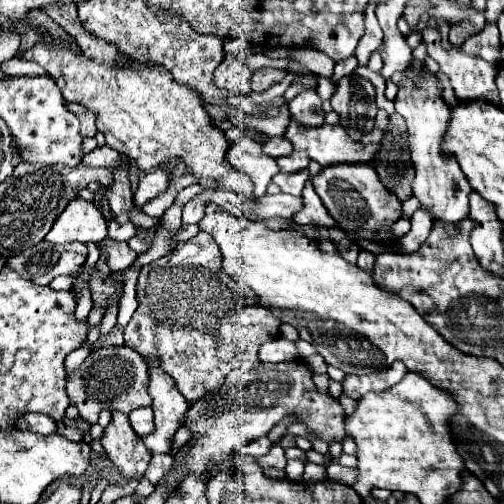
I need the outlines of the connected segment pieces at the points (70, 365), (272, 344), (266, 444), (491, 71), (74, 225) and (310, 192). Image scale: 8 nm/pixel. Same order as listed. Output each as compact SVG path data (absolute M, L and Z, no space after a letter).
M81 346L81 348L77 348L75 352L71 352L69 356L67 356L67 360L65 360L65 372L67 372L67 378L85 362L85 358L89 356L89 352L91 352L91 348L89 346Z
M275 338L261 346L259 360L261 362L289 362L297 360L297 344L287 338Z
M263 436L261 440L253 440L253 442L245 444L239 452L241 452L241 454L255 456L255 458L261 458L261 456L265 456L265 454L269 452L269 448L271 448L271 440L269 440L267 436Z
M437 28L423 30L423 44L427 46L427 54L441 66L441 72L451 80L451 86L459 100L477 100L481 96L489 98L495 92L495 74L497 74L495 64L489 64L481 58L467 56L465 52L445 52L441 48L441 32Z
M75 198L67 208L61 212L61 216L55 220L53 228L45 236L51 244L67 244L67 242L95 242L107 238L107 222L101 216L101 212L81 198Z
M311 182L305 184L301 196L303 196L305 204L303 204L301 212L297 212L297 216L293 216L293 222L297 222L297 224L317 224L317 226L323 226L323 228L331 228L331 226L337 224L329 216L329 212L325 212L325 206L321 204L321 198L315 194Z

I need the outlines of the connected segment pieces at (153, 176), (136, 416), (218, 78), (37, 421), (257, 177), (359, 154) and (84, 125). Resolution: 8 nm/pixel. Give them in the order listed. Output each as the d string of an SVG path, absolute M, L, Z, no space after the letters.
M155 168L153 172L149 174L143 174L141 176L141 182L139 182L139 188L133 196L133 204L137 210L143 210L143 206L147 202L151 202L155 196L163 194L171 182L173 174L169 168Z
M145 406L145 408L137 408L129 414L131 426L139 436L147 436L149 432L153 432L153 408Z
M223 60L215 70L215 84L229 90L231 94L249 94L251 92L251 70L245 64L231 66L231 60Z
M25 414L25 416L17 418L17 428L41 432L41 434L53 434L57 424L55 424L53 418L49 418L45 414Z
M247 136L239 138L235 144L231 144L227 148L225 160L233 168L245 172L251 178L251 182L253 182L253 194L257 198L265 194L267 184L271 182L273 174L279 172L275 158L267 156L261 150L261 144L255 142L255 140L251 140L251 138L247 138Z
M289 120L289 126L283 134L285 140L293 144L295 150L303 150L311 160L321 166L343 164L343 162L371 162L373 154L379 150L379 144L361 144L349 140L349 134L339 124L323 124L321 128L301 126L295 120Z
M67 104L67 108L79 118L79 122L81 122L81 136L83 138L97 134L97 128L95 128L95 112L93 110L87 110L83 104Z

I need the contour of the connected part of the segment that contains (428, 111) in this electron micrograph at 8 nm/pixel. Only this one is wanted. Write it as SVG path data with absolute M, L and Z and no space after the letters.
M405 70L405 80L399 84L399 94L395 98L395 110L405 118L409 128L409 150L415 168L413 194L421 200L421 206L431 210L435 220L443 220L449 228L463 220L469 214L469 182L461 172L457 160L441 152L441 140L445 140L445 132L449 130L451 108L441 98L441 84L437 78L429 76L423 82L417 82L419 70Z

